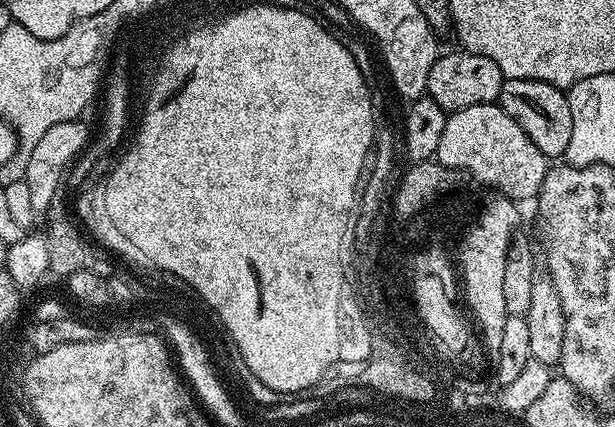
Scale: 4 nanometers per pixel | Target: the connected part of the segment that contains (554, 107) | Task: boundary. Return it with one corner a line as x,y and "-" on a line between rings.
510,77
502,83
498,104
506,111
506,115
510,115
510,119
514,119
514,123
518,123
518,127
522,127
522,131
526,131
526,135
530,135
530,143
534,143
534,147
538,147
538,151
542,151
545,157
563,158
566,147
570,147
570,131
574,131
565,90
534,77

